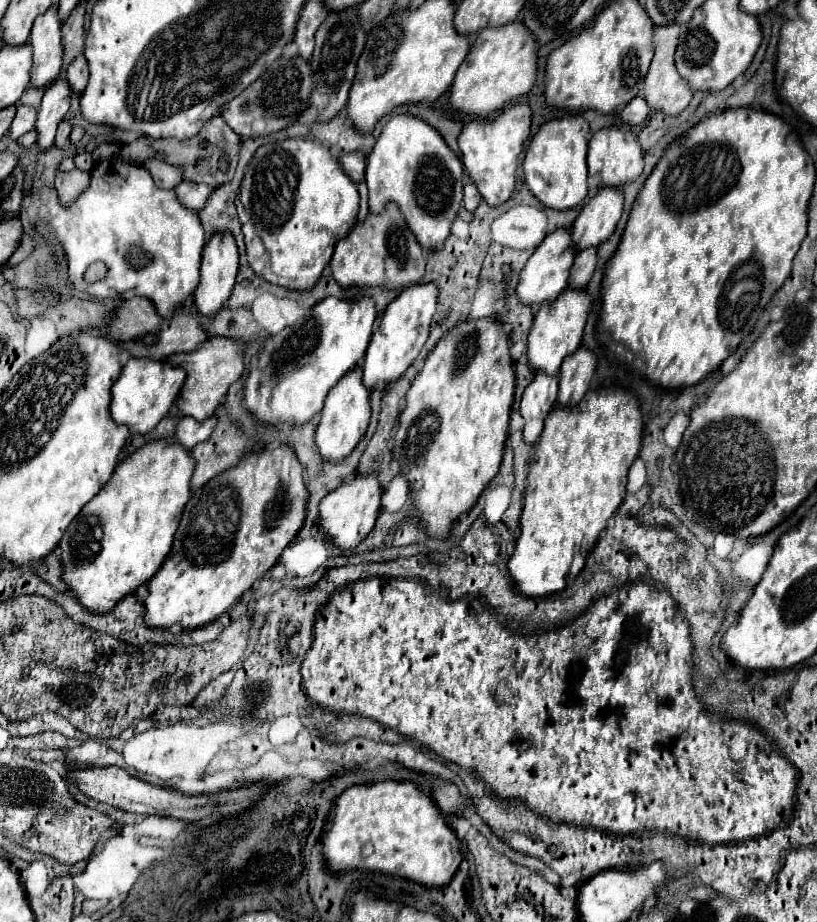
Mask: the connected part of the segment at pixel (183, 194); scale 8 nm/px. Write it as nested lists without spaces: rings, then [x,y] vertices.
[[[181,181],[177,187],[175,187],[175,193],[179,197],[179,201],[193,209],[193,211],[199,211],[205,207],[209,195],[211,195],[213,187],[207,187],[207,185],[199,185],[199,183],[191,183],[191,181]]]

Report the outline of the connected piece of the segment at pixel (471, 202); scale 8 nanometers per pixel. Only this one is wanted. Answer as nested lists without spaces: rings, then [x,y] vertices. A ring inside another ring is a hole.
[[[473,183],[464,185],[463,188],[463,207],[467,211],[475,211],[475,207],[481,203],[482,197]]]

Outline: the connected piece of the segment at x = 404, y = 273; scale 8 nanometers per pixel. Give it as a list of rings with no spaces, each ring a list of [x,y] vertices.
[[[387,203],[385,211],[367,213],[363,223],[355,223],[353,229],[337,241],[329,267],[341,287],[383,285],[387,289],[397,289],[421,281],[425,273],[425,253],[407,227],[399,207],[395,203]]]

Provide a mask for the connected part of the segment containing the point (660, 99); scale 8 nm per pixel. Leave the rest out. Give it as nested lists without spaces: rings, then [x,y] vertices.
[[[679,25],[655,27],[653,39],[655,39],[655,57],[653,57],[649,73],[645,77],[643,97],[647,99],[651,109],[667,113],[667,115],[677,115],[677,113],[681,113],[689,105],[689,101],[693,97],[693,91],[691,91],[689,83],[685,79],[681,79],[681,75],[677,73],[675,63],[673,63],[673,53],[677,49],[677,39],[679,39]]]

